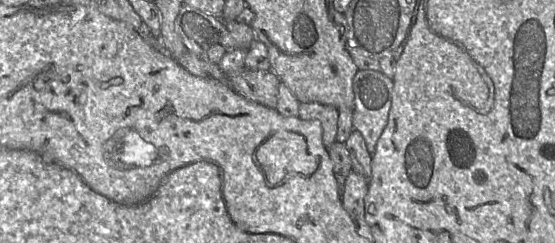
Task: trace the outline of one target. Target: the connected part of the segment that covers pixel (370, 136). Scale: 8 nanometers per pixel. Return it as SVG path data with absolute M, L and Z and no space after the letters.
M358 70L353 78L354 104L352 108L352 124L363 136L368 152L372 155L375 152L377 141L379 140L385 126L387 125L389 110L392 102L393 81L381 71Z

